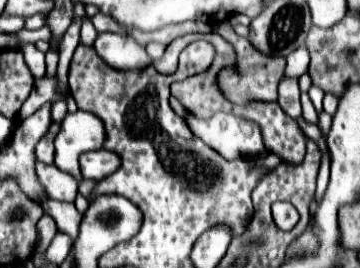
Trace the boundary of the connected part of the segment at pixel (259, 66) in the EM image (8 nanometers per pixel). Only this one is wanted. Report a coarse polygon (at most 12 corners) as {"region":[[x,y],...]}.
{"region":[[225,22],[215,28],[237,50],[219,74],[238,105],[276,101],[287,60],[259,54]]}

